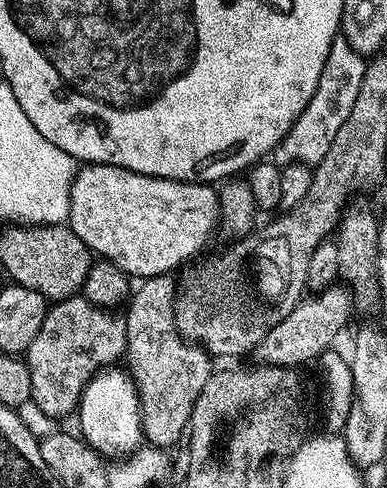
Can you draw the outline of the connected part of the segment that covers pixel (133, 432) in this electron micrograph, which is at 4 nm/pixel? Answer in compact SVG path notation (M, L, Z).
M103 369L90 380L88 386L82 390L76 412L76 420L82 426L81 438L103 457L125 457L139 450L144 443L142 402L138 400L138 389L125 370L114 370Z

